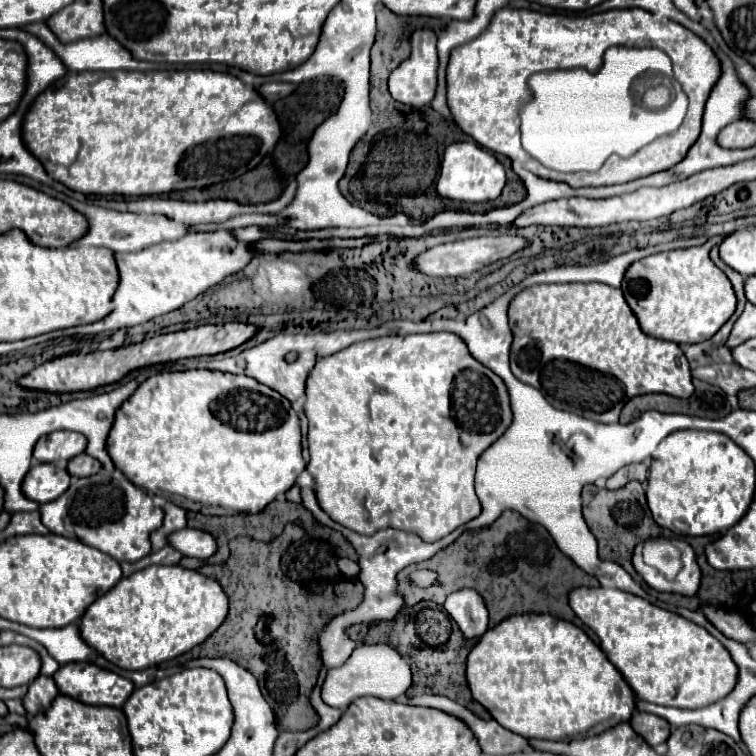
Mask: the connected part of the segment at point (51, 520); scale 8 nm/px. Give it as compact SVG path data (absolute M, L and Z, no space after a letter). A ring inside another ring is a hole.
M94 474L88 478L74 478L70 488L56 500L40 504L40 518L44 526L60 536L82 540L84 544L98 548L100 552L112 556L118 562L136 562L150 554L150 532L162 524L164 512L154 506L152 498L146 496L140 488L136 488L128 480L114 480L108 474Z

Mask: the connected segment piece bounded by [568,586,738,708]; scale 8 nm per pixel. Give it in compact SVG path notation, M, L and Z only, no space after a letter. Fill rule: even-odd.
M574 588L568 594L574 614L600 638L600 648L624 676L636 698L674 708L704 708L724 698L738 678L728 650L702 626L662 610L618 588Z

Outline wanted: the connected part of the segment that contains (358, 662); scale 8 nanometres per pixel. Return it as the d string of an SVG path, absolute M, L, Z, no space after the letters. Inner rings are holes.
M362 644L350 654L344 666L326 672L320 696L332 708L344 708L358 696L396 700L410 688L410 682L410 666L394 648L390 648L388 644Z

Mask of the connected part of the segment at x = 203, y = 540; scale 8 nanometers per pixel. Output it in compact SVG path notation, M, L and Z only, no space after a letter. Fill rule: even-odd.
M182 528L168 536L168 544L178 550L182 556L192 558L210 558L216 552L216 540L202 530Z

